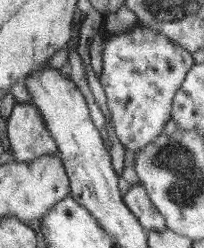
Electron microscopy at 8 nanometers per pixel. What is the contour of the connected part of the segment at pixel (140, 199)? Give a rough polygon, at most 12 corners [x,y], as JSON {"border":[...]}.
{"border":[[144,186],[123,198],[148,232],[165,231],[166,220]]}

